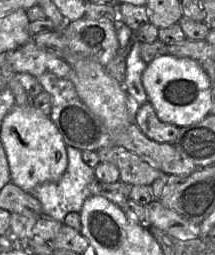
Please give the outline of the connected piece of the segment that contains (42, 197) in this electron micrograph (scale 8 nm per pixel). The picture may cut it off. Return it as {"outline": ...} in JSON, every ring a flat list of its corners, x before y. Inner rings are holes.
{"outline":[[67,146,67,157,67,169,57,182,39,184,31,192,41,202,43,213,61,223,68,213,81,211,84,201,92,195,91,184,95,178,93,169,83,161,81,150]]}

